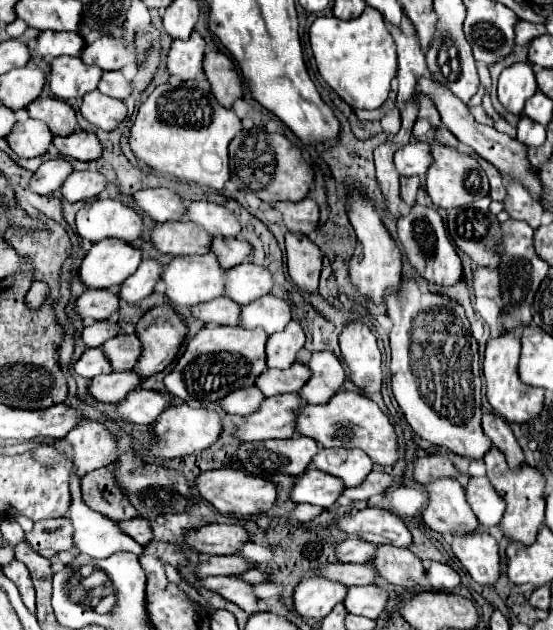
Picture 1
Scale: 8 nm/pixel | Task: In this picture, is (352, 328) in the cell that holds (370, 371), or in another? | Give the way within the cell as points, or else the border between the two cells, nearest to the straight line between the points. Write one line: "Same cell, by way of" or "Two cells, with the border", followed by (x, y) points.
Same cell, by way of (361, 355)

